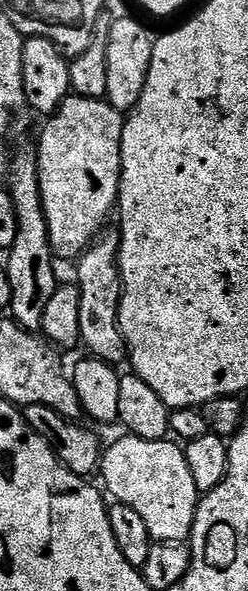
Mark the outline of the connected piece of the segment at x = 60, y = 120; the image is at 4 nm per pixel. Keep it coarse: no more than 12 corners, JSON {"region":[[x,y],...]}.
{"region":[[74,94],[39,136],[51,251],[112,219],[124,113]]}

